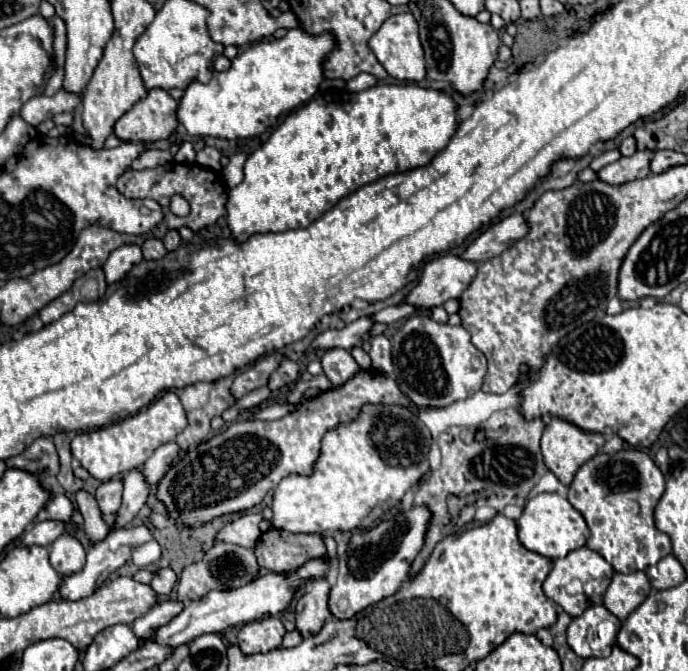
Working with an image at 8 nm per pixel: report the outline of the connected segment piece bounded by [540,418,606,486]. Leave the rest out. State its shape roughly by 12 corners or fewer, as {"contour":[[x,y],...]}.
{"contour":[[552,418],[540,450],[568,486],[604,442],[568,420]]}

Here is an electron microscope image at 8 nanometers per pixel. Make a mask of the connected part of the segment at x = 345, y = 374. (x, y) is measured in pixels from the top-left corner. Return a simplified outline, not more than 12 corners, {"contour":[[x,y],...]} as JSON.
{"contour":[[330,348],[322,368],[332,388],[348,382],[360,366],[344,348]]}

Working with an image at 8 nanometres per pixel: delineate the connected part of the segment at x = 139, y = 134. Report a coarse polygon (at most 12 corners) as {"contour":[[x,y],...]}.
{"contour":[[150,90],[114,126],[124,142],[152,142],[178,128],[166,90]]}

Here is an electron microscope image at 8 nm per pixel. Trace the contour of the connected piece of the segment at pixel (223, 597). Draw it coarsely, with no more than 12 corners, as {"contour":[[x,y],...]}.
{"contour":[[330,562],[266,574],[186,604],[154,640],[176,648],[202,634],[276,616]]}

